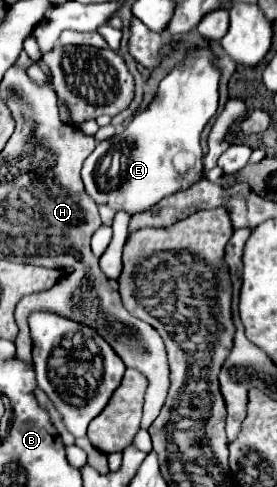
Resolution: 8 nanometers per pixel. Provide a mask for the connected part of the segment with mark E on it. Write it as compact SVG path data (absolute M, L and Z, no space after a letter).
M209 51L189 53L185 63L175 67L159 83L159 91L157 91L155 99L147 105L147 109L137 111L133 115L131 123L125 127L123 133L97 141L97 147L85 159L83 169L81 169L81 177L83 177L85 191L89 193L89 197L97 205L107 205L113 211L125 211L133 217L133 215L143 213L149 207L157 205L157 201L161 201L163 197L189 189L191 185L195 185L201 179L217 183L221 171L219 169L205 171L203 149L201 149L201 131L205 129L205 125L217 111L217 101L219 101L217 85L219 85L219 69L213 65L211 53Z

